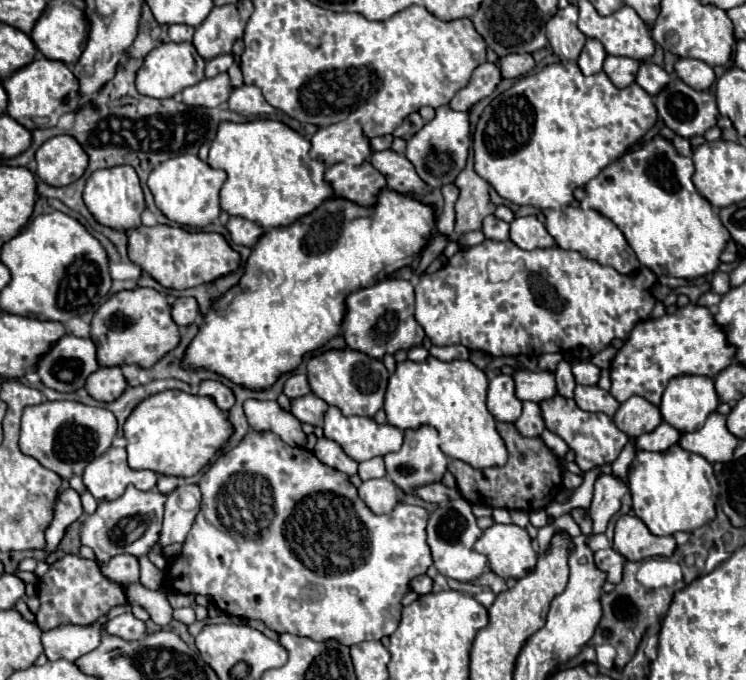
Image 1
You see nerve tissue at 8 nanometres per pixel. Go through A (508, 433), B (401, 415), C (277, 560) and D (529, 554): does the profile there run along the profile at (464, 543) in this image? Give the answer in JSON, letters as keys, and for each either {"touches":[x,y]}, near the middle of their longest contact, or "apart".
{"A":{"touches":[466,500]},"B":"apart","C":{"touches":[427,541]},"D":{"touches":[480,552]}}

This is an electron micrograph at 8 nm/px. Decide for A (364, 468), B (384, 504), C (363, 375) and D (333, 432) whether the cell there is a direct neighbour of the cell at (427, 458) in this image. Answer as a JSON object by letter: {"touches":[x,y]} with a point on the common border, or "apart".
{"A":{"touches":[384,467]},"B":{"touches":[394,484]},"C":"apart","D":{"touches":[401,445]}}

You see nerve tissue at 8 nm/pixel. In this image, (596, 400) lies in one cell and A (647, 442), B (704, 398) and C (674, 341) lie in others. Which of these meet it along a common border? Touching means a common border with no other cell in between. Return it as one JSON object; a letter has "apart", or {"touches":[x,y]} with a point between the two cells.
{"A":"apart","B":"apart","C":{"touches":[613,397]}}

